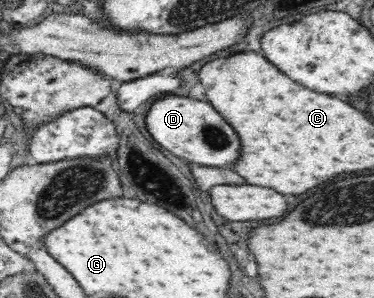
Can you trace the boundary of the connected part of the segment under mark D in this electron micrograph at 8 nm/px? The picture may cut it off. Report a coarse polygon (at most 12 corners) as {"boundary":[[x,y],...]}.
{"boundary":[[156,99],[150,136],[190,163],[230,168],[240,140],[208,101]]}

